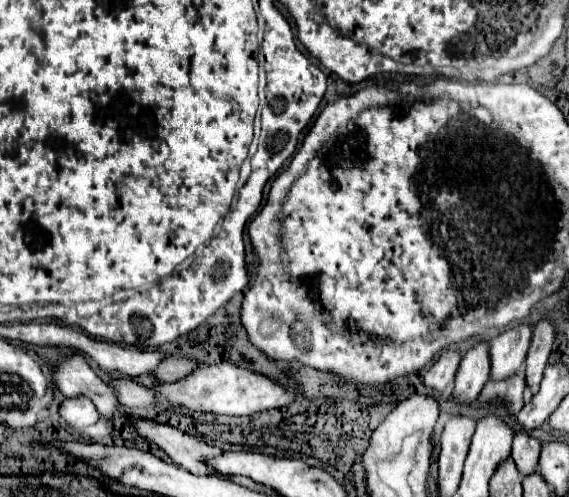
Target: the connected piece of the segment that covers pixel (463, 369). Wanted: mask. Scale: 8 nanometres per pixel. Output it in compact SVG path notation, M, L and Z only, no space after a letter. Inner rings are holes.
M479 340L467 354L463 356L457 376L455 376L455 386L453 386L453 398L455 400L475 400L483 386L489 380L489 342Z

